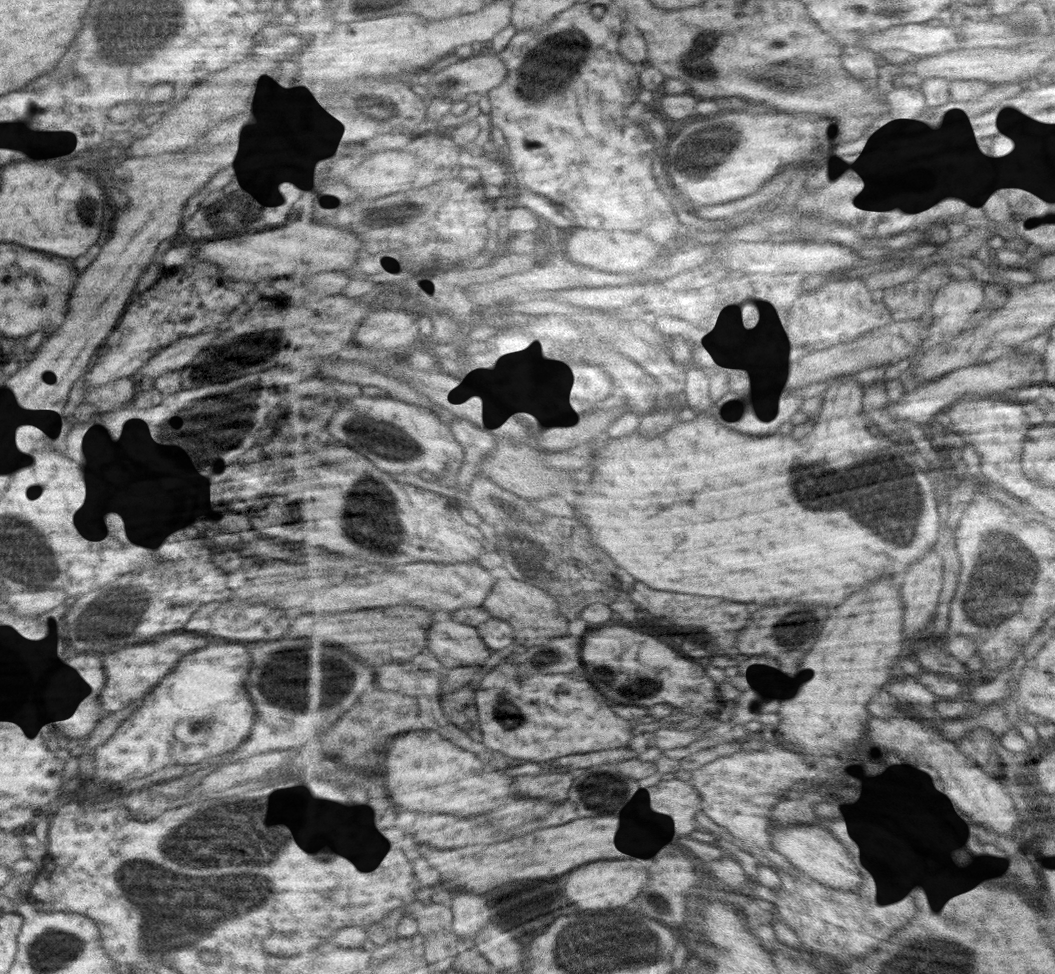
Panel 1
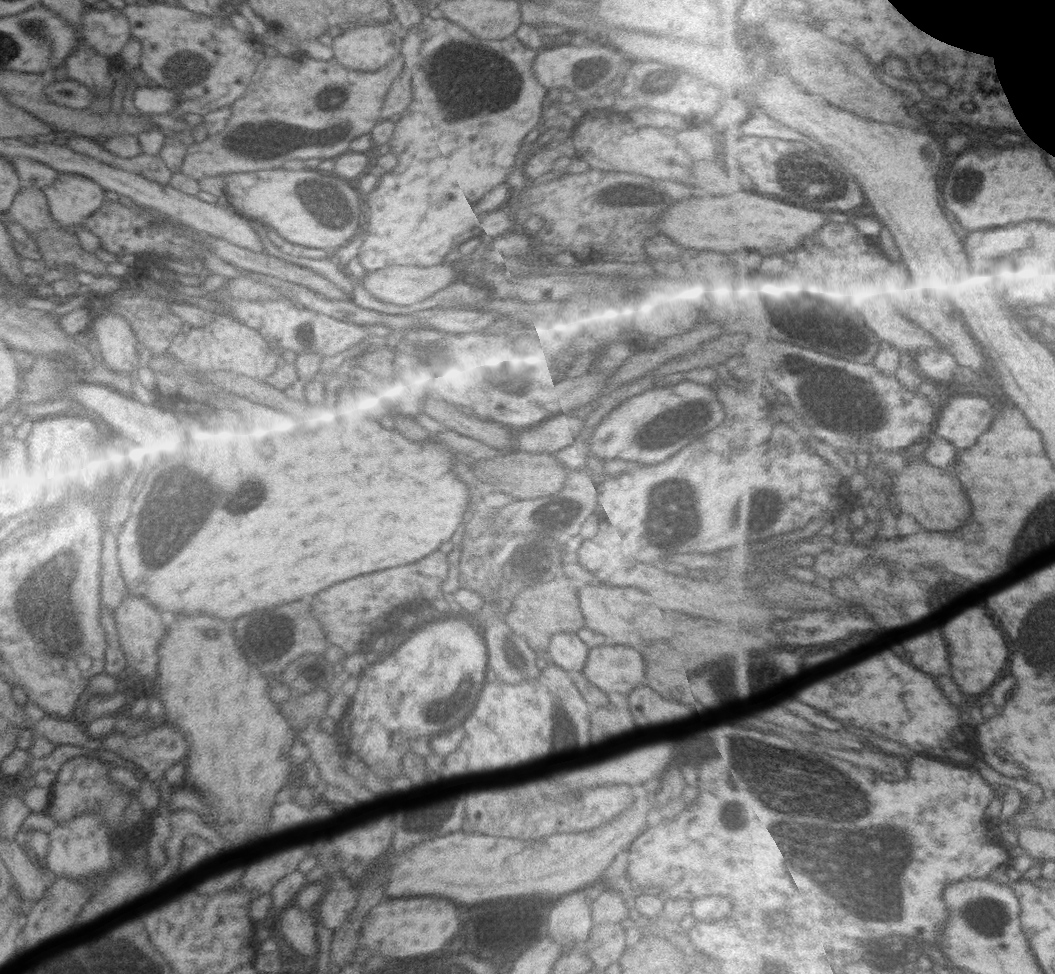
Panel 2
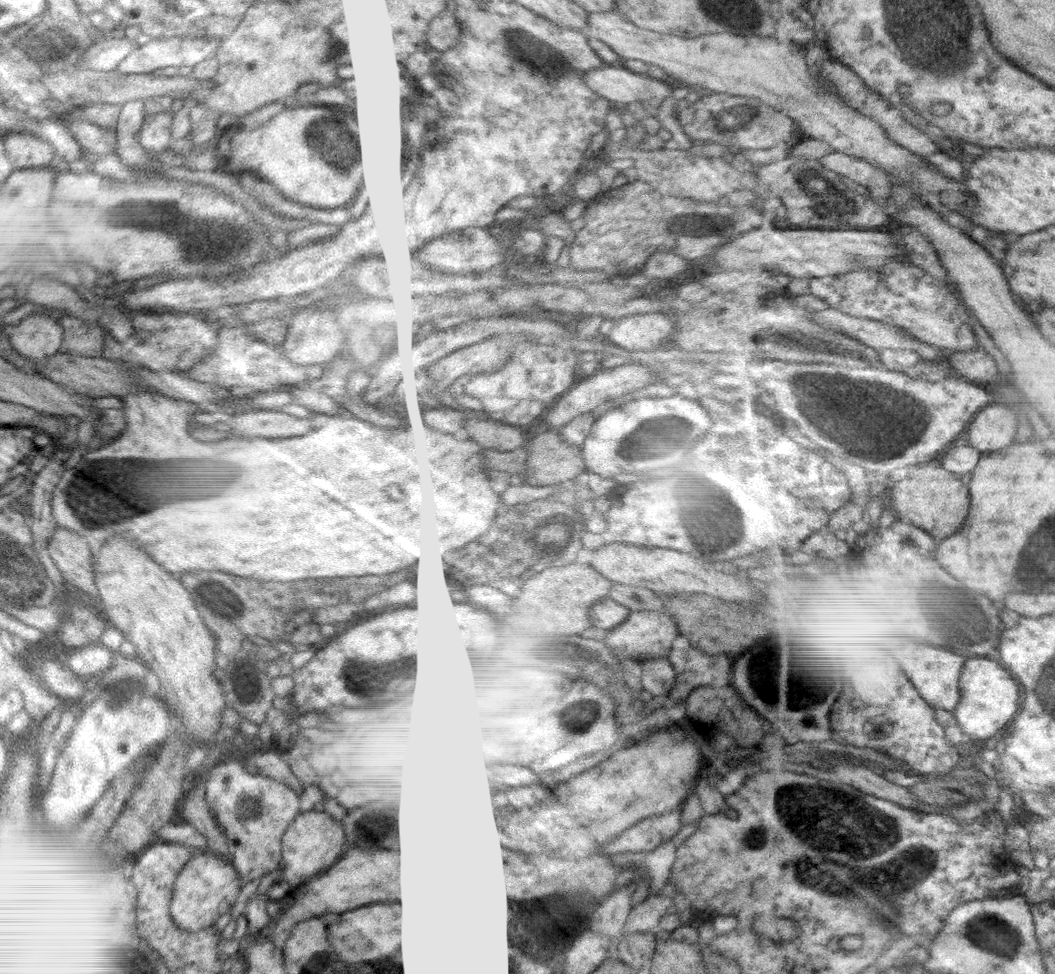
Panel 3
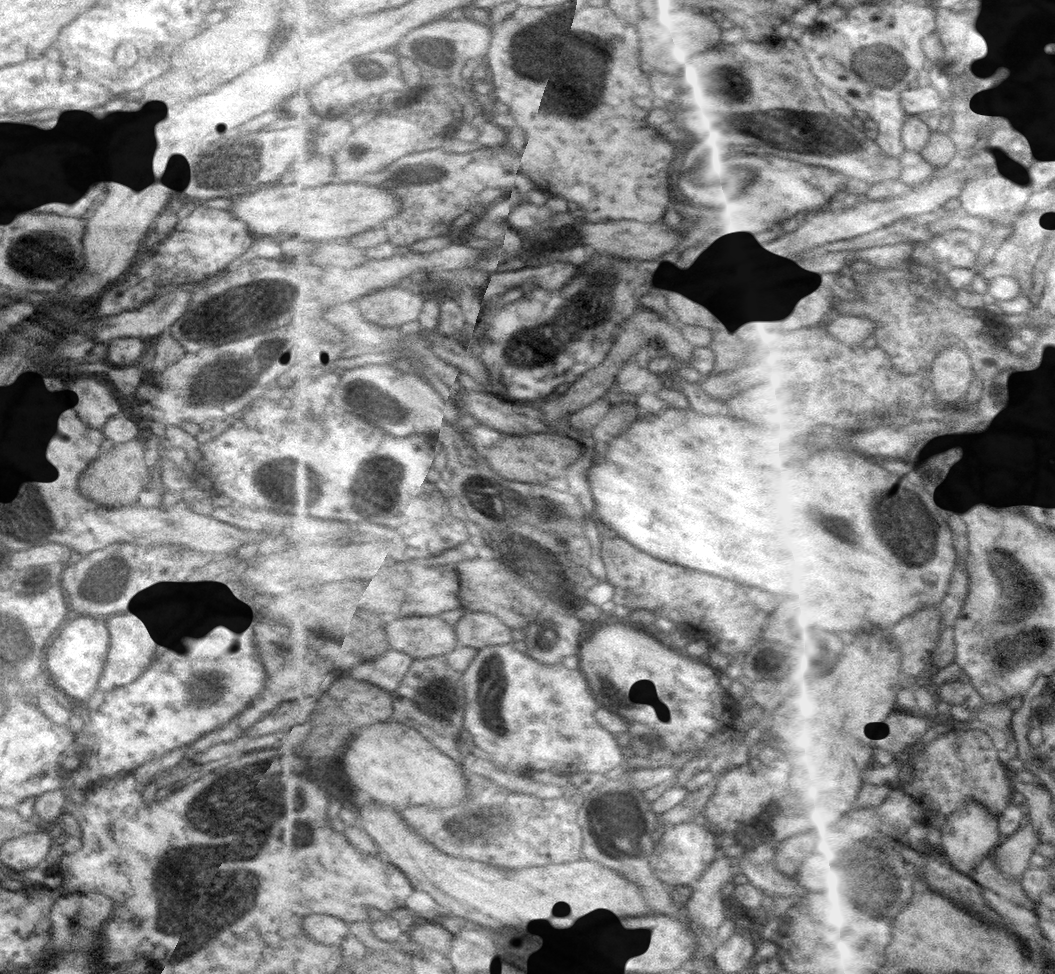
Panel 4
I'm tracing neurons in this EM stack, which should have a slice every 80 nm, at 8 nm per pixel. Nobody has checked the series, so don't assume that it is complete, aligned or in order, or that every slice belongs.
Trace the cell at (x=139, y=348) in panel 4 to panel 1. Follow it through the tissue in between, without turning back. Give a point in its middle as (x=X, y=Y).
(x=122, y=390)

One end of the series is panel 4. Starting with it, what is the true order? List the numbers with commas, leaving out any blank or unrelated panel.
4, 2, 1, 3

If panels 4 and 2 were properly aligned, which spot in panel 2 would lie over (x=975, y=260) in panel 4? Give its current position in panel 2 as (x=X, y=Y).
(x=97, y=246)

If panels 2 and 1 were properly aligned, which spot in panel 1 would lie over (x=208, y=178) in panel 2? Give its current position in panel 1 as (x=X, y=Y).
(x=861, y=122)

